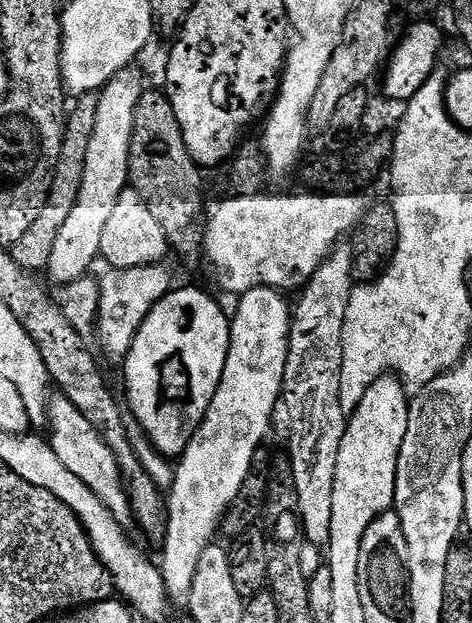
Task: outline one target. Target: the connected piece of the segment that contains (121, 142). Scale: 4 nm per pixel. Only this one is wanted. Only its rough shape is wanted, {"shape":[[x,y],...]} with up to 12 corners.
{"shape":[[132,64],[98,95],[83,183],[45,269],[82,280],[128,187],[135,112]]}

